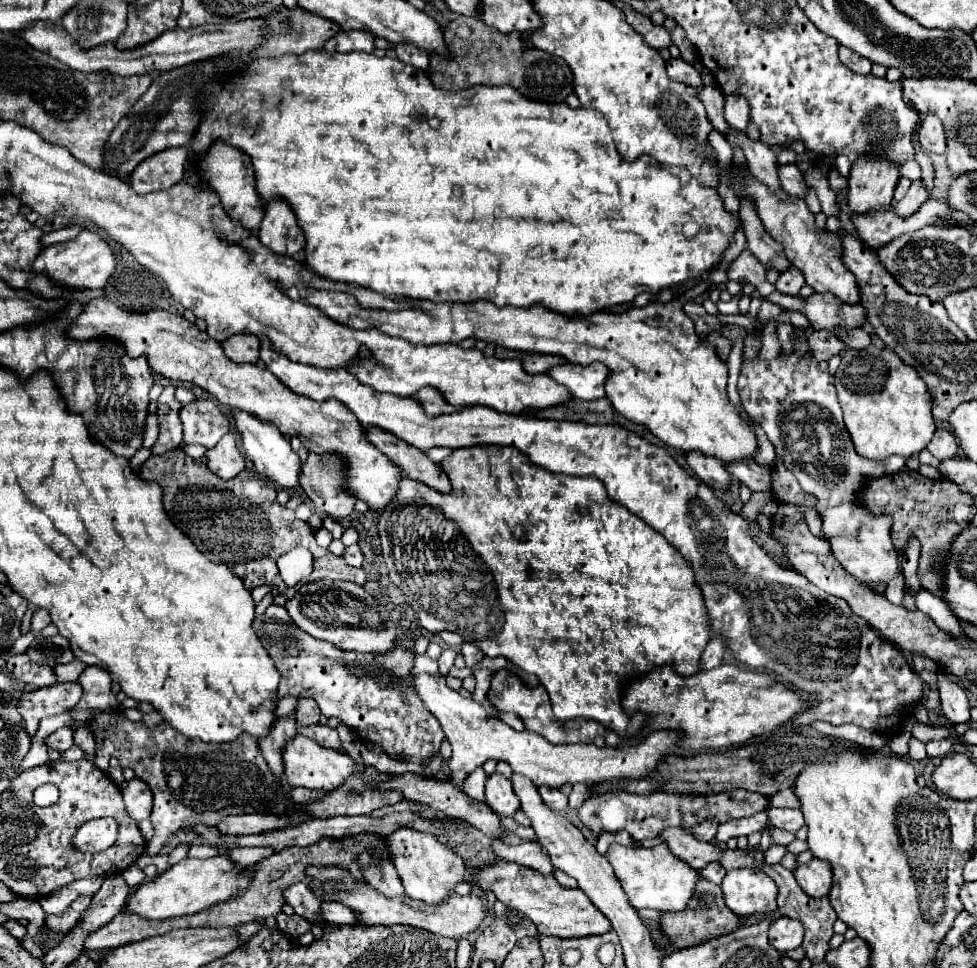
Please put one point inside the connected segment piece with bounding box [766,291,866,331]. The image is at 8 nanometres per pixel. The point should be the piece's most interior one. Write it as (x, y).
(824, 311)

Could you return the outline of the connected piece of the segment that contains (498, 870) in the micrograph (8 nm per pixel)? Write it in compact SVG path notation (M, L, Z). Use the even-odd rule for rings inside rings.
M498 859L494 865L486 865L476 873L476 885L484 893L492 891L496 899L502 901L506 907L526 913L526 917L534 921L540 935L588 937L588 935L604 935L612 931L610 921L588 899L588 895L582 893L582 889L566 889L552 875L544 877L528 867Z

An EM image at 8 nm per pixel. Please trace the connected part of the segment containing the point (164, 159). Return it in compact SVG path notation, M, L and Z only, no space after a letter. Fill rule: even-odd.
M186 147L166 149L162 153L156 153L154 157L148 157L146 161L142 161L142 165L138 165L138 169L134 169L134 173L130 173L130 187L138 195L170 189L184 179L186 165Z

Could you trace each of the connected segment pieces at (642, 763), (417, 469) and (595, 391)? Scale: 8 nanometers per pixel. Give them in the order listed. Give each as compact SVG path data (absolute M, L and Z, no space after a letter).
M416 655L410 669L410 677L424 707L442 723L442 729L452 747L450 769L472 773L488 759L506 761L512 773L526 775L534 785L562 787L564 783L600 783L606 779L642 779L656 769L670 749L676 749L678 733L658 731L650 733L638 745L630 747L596 747L596 745L550 745L542 735L530 731L514 731L504 721L490 717L488 711L472 699L462 697L458 691L446 685L446 677L440 673L438 663L428 655Z
M366 427L364 435L378 451L382 451L394 465L398 465L402 469L404 477L424 483L440 493L446 493L452 489L450 479L446 477L446 473L442 473L440 465L432 463L430 457L424 455L420 449L406 445L406 441L402 441L402 439L394 437L392 433L378 429L378 427Z
M564 363L564 365L556 365L548 373L560 385L568 387L574 393L574 397L582 401L596 401L606 395L604 385L608 381L610 369L602 363L592 363L588 367L576 363Z

